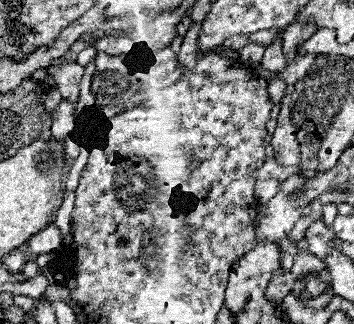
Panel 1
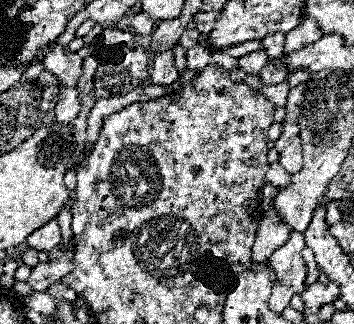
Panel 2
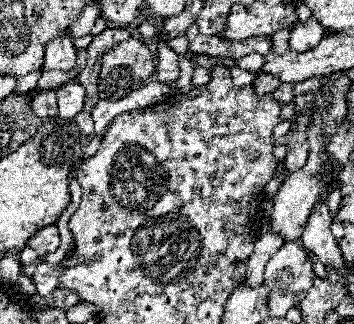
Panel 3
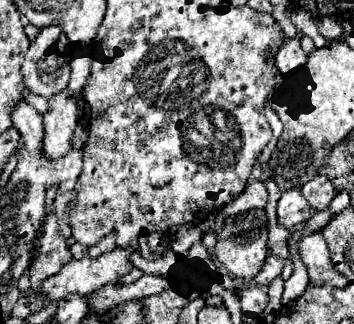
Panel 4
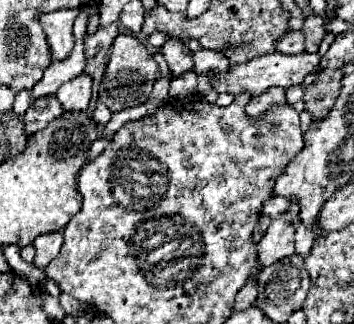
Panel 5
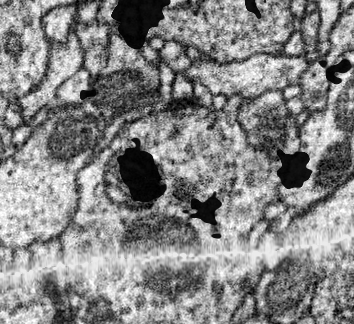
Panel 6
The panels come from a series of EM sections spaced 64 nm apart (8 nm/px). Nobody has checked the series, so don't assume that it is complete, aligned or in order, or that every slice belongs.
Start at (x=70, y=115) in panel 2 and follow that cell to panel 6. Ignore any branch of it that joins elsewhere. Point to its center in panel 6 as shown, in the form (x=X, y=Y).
(x=74, y=91)

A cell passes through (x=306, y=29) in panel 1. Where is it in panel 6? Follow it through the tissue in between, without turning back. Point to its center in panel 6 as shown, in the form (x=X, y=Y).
(x=310, y=23)

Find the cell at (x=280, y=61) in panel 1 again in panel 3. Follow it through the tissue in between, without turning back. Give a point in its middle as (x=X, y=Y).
(x=266, y=84)

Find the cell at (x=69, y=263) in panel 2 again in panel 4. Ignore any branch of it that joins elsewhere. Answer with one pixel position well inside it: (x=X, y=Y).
(x=281, y=10)

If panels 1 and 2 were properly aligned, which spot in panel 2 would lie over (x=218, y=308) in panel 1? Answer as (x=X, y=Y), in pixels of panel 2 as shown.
(x=218, y=316)

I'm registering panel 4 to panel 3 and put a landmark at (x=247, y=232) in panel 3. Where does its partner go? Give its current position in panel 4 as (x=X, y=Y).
(x=95, y=106)

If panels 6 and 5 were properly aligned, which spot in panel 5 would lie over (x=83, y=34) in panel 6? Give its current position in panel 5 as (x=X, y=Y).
(x=89, y=34)

